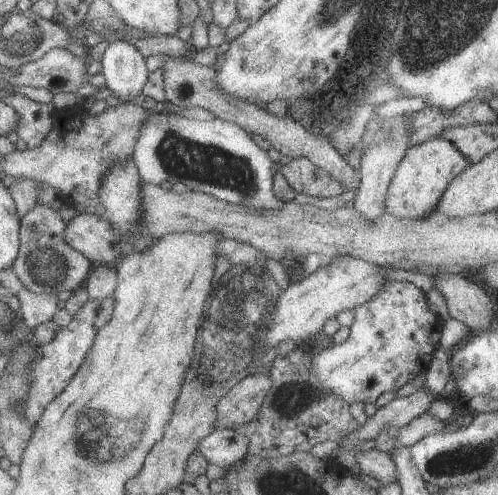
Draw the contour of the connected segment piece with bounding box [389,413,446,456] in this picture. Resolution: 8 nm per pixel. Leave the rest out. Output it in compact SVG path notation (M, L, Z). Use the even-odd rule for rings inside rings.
M427 413L412 418L398 429L396 446L390 448L389 456L395 449L411 447L424 436L441 433L445 423Z

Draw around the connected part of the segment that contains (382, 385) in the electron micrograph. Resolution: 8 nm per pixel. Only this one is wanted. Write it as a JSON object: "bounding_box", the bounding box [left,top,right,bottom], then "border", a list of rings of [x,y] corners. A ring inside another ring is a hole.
{"bounding_box":[311,281,443,404],"border":[[[387,281],[370,301],[356,306],[352,311],[354,319],[349,326],[349,336],[343,342],[315,351],[311,361],[312,371],[329,393],[348,404],[355,401],[374,403],[383,392],[397,391],[425,370],[433,350],[439,345],[443,322],[427,307],[425,292],[407,281]]]}

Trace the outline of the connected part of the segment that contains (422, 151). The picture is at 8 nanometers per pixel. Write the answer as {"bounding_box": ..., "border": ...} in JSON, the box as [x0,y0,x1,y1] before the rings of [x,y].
{"bounding_box":[383,137,469,219],"border":[[[441,137],[409,145],[390,178],[383,201],[384,212],[404,219],[420,219],[431,214],[449,183],[469,165],[457,148]]]}

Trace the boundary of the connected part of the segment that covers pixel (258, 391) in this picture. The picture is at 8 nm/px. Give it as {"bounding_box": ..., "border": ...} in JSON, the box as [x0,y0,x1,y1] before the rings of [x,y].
{"bounding_box":[216,373,271,428],"border":[[[251,373],[229,389],[216,410],[216,428],[228,428],[249,422],[257,414],[271,384],[270,374]]]}

